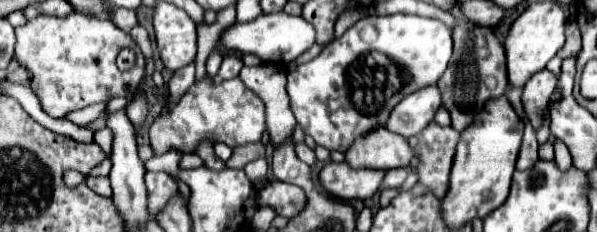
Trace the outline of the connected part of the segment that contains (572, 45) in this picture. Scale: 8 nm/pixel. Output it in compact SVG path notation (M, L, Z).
M569 20L567 22L567 28L565 28L565 46L557 52L559 58L569 58L569 56L575 56L579 50L581 50L581 34L579 34L579 28L577 28L577 22L575 20Z

